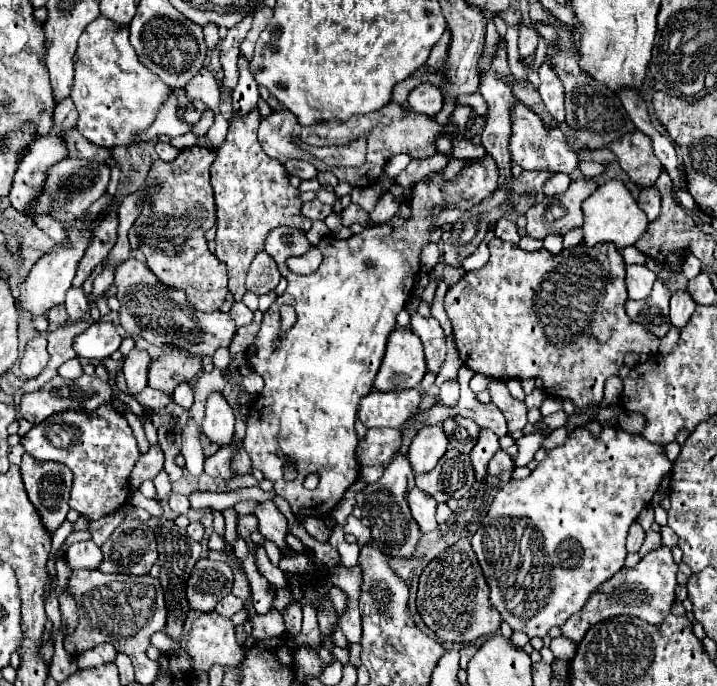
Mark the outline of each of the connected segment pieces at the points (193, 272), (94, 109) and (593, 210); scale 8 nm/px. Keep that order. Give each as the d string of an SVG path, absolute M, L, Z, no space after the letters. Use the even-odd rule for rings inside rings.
M184 148L176 160L156 160L146 176L146 182L160 188L146 200L142 214L134 224L140 240L140 250L148 268L170 288L184 290L190 304L202 312L216 312L226 300L226 264L218 262L206 246L206 230L214 226L214 192L210 186L210 162L214 150L210 148Z
M98 16L82 32L74 56L76 74L70 98L78 110L76 128L88 142L102 148L132 146L132 136L146 130L156 120L158 110L168 96L168 86L140 64L128 36L128 26Z
M608 180L606 184L598 186L596 192L590 194L582 202L582 212L584 212L584 224L582 224L584 240L582 242L588 248L596 244L612 242L618 250L622 250L626 246L632 246L638 240L638 236L646 232L646 226L648 226L648 218L642 214L636 200L632 198L628 188L620 180Z

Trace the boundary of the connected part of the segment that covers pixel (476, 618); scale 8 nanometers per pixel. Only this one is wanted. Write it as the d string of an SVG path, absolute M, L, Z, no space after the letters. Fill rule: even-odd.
M460 538L456 544L438 554L432 562L428 562L424 572L420 574L416 604L418 610L414 610L412 616L416 618L417 626L432 639L444 644L446 650L453 648L454 644L449 642L472 642L480 636L496 634L502 624L500 612L490 606L488 584L468 538ZM437 636L446 642L443 643Z

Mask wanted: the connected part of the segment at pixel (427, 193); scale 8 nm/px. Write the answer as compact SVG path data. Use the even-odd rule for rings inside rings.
M484 156L482 160L476 160L476 162L472 162L472 164L468 166L468 168L464 168L464 170L462 170L462 174L460 174L460 176L458 176L456 180L452 180L452 182L444 182L444 180L440 178L440 172L434 172L434 174L430 174L430 176L428 176L428 180L424 180L424 182L418 182L418 184L416 184L416 186L412 188L412 198L410 198L412 218L410 218L410 220L402 220L400 216L394 216L394 218L392 218L390 222L386 222L386 224L382 224L382 226L372 226L370 230L364 230L362 234L356 234L356 236L352 236L352 238L348 238L348 240L336 240L336 238L328 238L328 236L326 236L326 238L322 238L322 240L320 240L320 244L318 244L318 248L320 248L320 252L322 252L324 260L322 260L320 268L318 268L316 272L312 272L310 276L300 276L300 274L294 274L294 272L290 272L290 270L286 268L286 264L284 264L284 262L286 262L286 260L288 260L290 256L302 256L302 254L306 254L306 252L310 250L310 244L308 244L306 236L304 236L304 234L296 234L296 232L292 234L292 232L286 232L286 230L282 230L282 228L278 228L278 230L272 230L272 232L268 234L268 238L266 238L266 252L268 252L268 254L270 254L270 256L274 258L274 262L278 264L278 270L280 270L280 274L282 274L282 276L284 276L284 278L288 280L288 288L286 288L286 292L284 292L282 296L278 296L278 298L274 300L274 304L272 304L272 306L270 306L270 308L268 308L268 310L264 312L264 320L262 320L262 328L260 328L260 334L258 334L258 338L256 338L256 340L252 342L252 346L250 346L250 348L248 348L248 352L246 352L246 360L248 360L248 364L252 364L254 372L256 372L256 374L260 374L260 376L262 376L262 380L264 380L264 390L260 392L260 396L256 396L254 404L250 406L250 412L248 412L248 430L246 430L246 438L244 438L244 442L242 442L242 444L244 444L244 450L248 452L248 456L250 456L250 460L252 460L252 466L254 466L254 468L258 468L258 470L260 470L260 472L264 474L264 478L266 478L266 480L272 480L272 482L274 482L274 492L276 492L276 494L280 494L282 498L286 498L286 502L290 504L290 508L292 508L292 512L294 512L294 518L296 518L296 522L298 522L298 524L302 524L306 516L322 516L322 514L326 514L326 512L334 510L334 508L336 508L336 504L340 502L340 498L344 496L344 492L346 492L346 490L348 490L348 488L350 488L350 486L352 486L352 484L354 484L354 482L358 480L358 472L360 472L360 466L358 466L358 462L356 462L356 442L358 442L358 438L356 438L356 430L354 430L354 420L356 420L356 408L358 408L358 402L360 402L360 400L362 400L362 398L364 398L366 394L370 394L370 392L374 390L374 388L372 388L372 384L374 384L376 372L378 372L378 368L380 368L380 362L382 362L382 358L384 358L384 348L386 348L386 340L388 340L390 332L392 332L392 330L394 330L394 326L396 326L396 314L398 314L398 312L400 312L400 310L402 310L402 308L406 306L406 302L408 302L408 298L410 298L410 292L412 292L412 286L414 286L414 278L416 278L416 274L418 274L418 270L420 270L420 250L422 250L422 246L426 246L426 244L428 244L428 230L432 230L432 226L442 226L442 224L448 224L448 222L450 222L450 224L454 224L454 222L456 222L456 220L460 218L460 214L464 214L464 212L466 212L466 210L468 210L470 206L474 206L474 204L478 204L478 202L480 202L482 198L486 198L486 194L494 192L494 190L496 190L496 182L498 182L498 170L496 170L496 168L498 168L498 166L496 166L496 162L492 160L492 156ZM432 206L444 206L446 210L438 212L438 216L430 216L430 210L432 210ZM284 232L286 232L286 234L290 236L290 246L288 246L288 244L284 246L284 242L282 242L282 234L284 234ZM366 260L372 260L372 268L368 268L368 266L366 266ZM282 304L292 304L292 306L296 308L296 312L298 312L298 320L296 320L296 324L292 326L292 330L290 330L290 332L288 332L288 334L286 334L286 336L284 336L284 338L280 340L278 348L274 348L274 340L276 340L276 336L278 336L278 328L280 328L280 314L278 314L278 310L280 310L280 306L282 306ZM288 462L292 462L292 464L296 466L296 478L294 478L292 482L284 480L284 466L286 466ZM308 474L318 474L320 482L318 482L316 490L306 490L306 488L302 486L302 482L304 482L304 478L306 478Z

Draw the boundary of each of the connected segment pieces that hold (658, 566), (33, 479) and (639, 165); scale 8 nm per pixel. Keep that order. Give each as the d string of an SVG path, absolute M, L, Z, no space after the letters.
M658 548L654 552L648 552L632 570L622 568L618 574L614 574L614 578L610 582L602 584L590 596L590 602L586 602L586 606L578 614L574 614L566 620L566 624L562 626L562 634L566 638L572 638L574 642L580 642L590 626L598 624L600 620L620 616L620 614L638 616L650 624L662 622L670 614L672 602L674 602L674 588L678 584L676 582L676 570L678 570L678 566L672 560L670 550Z
M24 454L20 472L28 498L42 518L42 526L54 534L70 510L70 470L60 462L34 462L34 458Z
M638 130L614 140L610 150L616 154L622 170L638 186L650 188L662 174L662 164L654 154L652 140Z

